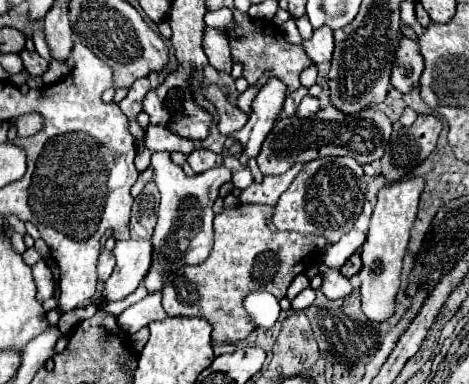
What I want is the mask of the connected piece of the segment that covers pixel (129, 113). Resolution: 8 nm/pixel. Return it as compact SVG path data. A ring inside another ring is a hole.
M145 77L145 79L137 79L137 81L131 85L127 97L119 103L123 115L125 115L129 121L137 119L137 115L143 111L143 99L145 99L147 91L151 91L149 79L147 79L147 77Z

